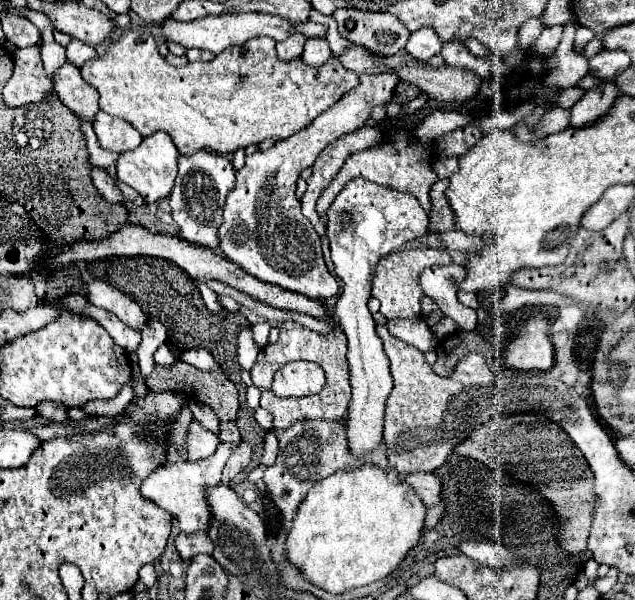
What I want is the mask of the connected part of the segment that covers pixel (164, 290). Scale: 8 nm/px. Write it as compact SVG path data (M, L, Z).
M149 256L105 258L97 262L89 262L89 272L95 277L117 288L123 294L131 296L144 313L150 318L159 318L167 328L167 338L175 342L181 350L191 348L207 348L207 352L221 364L225 376L237 386L239 394L239 411L237 414L237 428L241 432L243 442L253 444L253 458L251 464L257 462L259 450L261 450L261 438L265 436L265 430L255 422L253 410L246 401L246 388L241 380L241 366L237 362L237 334L241 326L247 326L249 320L239 312L227 312L219 310L217 314L207 310L207 306L201 300L199 288L191 284L191 276L185 274L179 266L171 264L169 260L161 258L149 258Z

